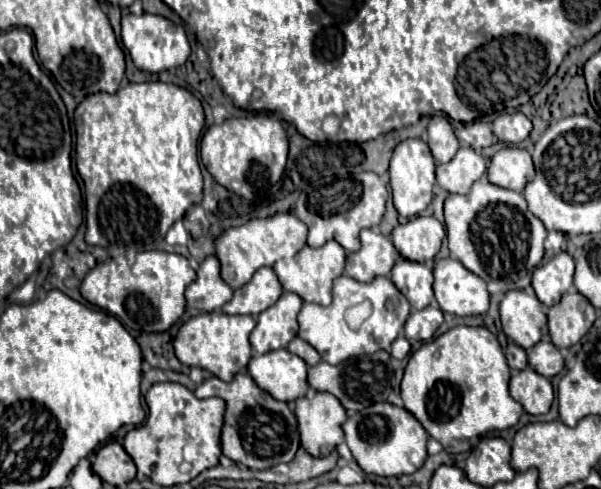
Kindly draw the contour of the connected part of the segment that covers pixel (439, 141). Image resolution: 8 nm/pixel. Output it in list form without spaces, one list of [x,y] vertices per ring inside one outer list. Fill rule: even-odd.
[[[444,114],[432,116],[432,120],[428,124],[428,146],[438,164],[452,160],[452,156],[458,152],[458,148],[460,148],[458,140]]]

